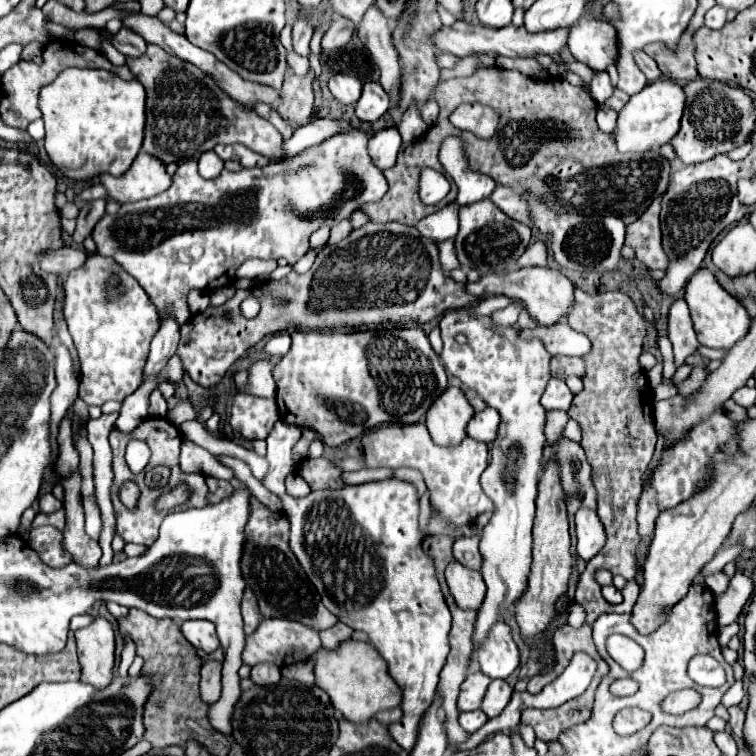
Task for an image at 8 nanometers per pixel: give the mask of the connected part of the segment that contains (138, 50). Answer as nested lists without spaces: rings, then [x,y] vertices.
[[[122,28],[122,34],[106,36],[106,40],[124,56],[142,56],[146,52],[146,40],[128,28]]]

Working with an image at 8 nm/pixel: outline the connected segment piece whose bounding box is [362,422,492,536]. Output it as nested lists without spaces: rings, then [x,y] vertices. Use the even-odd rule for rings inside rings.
[[[390,424],[378,426],[362,436],[364,460],[368,468],[416,468],[422,472],[424,482],[430,490],[430,500],[440,512],[440,518],[430,518],[428,534],[446,534],[448,522],[452,524],[470,524],[482,512],[492,510],[492,500],[484,494],[480,486],[480,474],[488,466],[488,446],[474,438],[464,438],[456,446],[438,446],[432,442],[426,424]]]

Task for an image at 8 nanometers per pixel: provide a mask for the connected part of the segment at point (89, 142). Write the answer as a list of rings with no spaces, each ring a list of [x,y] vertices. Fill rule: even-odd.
[[[68,68],[60,76],[40,90],[40,112],[45,124],[44,147],[52,164],[72,180],[90,180],[98,174],[124,174],[134,162],[142,140],[146,122],[146,92],[138,80],[126,82],[108,70],[92,68]]]

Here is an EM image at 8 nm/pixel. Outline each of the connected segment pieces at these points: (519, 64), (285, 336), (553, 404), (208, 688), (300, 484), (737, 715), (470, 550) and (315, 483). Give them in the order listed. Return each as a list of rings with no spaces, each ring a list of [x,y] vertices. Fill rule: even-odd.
[[[498,56],[496,58],[496,66],[508,68],[508,70],[518,70],[518,72],[522,72],[526,76],[532,76],[532,74],[538,74],[538,72],[546,72],[546,68],[534,58],[502,58],[502,56]]]
[[[282,332],[282,334],[274,334],[274,338],[270,338],[264,346],[264,354],[268,356],[284,356],[290,348],[290,334]]]
[[[552,378],[546,386],[544,396],[542,396],[544,410],[568,410],[570,402],[572,402],[572,394],[570,394],[566,382]]]
[[[204,662],[202,664],[202,680],[200,694],[206,704],[214,704],[222,692],[222,664],[220,662]]]
[[[290,474],[290,476],[286,478],[286,490],[288,490],[292,496],[306,496],[306,494],[310,492],[308,484],[306,484],[300,476],[296,476],[296,474]]]
[[[732,706],[730,710],[730,726],[732,726],[732,732],[742,738],[742,726],[744,726],[744,710],[740,706]]]
[[[478,536],[454,540],[454,546],[452,546],[454,558],[456,558],[458,562],[462,562],[464,566],[468,566],[468,568],[480,570],[480,566],[482,566],[482,556],[480,556],[480,552],[478,552],[478,542],[480,542]]]
[[[304,458],[294,468],[296,474],[300,474],[312,490],[326,490],[326,488],[344,488],[342,470],[334,466],[330,460],[322,458]]]

